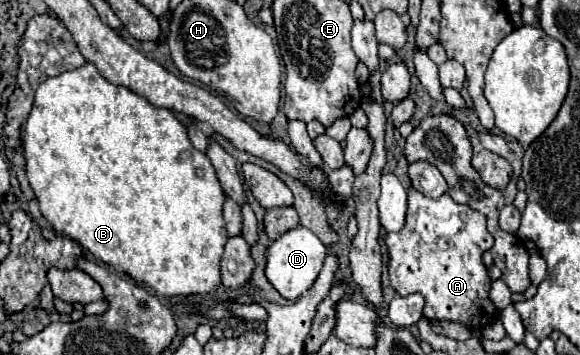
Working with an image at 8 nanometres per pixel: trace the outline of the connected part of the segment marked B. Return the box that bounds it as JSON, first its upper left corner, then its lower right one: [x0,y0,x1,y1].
[22,63,228,295]

